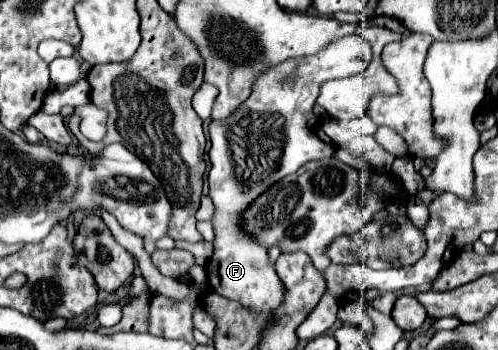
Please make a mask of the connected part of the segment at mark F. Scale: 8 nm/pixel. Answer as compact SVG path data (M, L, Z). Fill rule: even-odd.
M342 36L312 56L290 58L264 70L252 82L250 98L240 104L232 116L210 124L212 148L208 156L212 168L208 174L208 186L210 198L216 206L212 218L216 240L214 256L206 264L206 274L214 292L238 300L252 310L278 308L284 290L274 272L274 264L268 260L268 250L254 244L254 240L242 232L238 226L238 214L252 204L252 198L260 196L260 192L270 188L276 180L296 172L310 160L322 160L334 154L334 142L324 134L320 118L312 114L320 84L332 78L354 76L362 72L370 60L372 50L362 36ZM286 76L296 78L296 82L282 82Z

